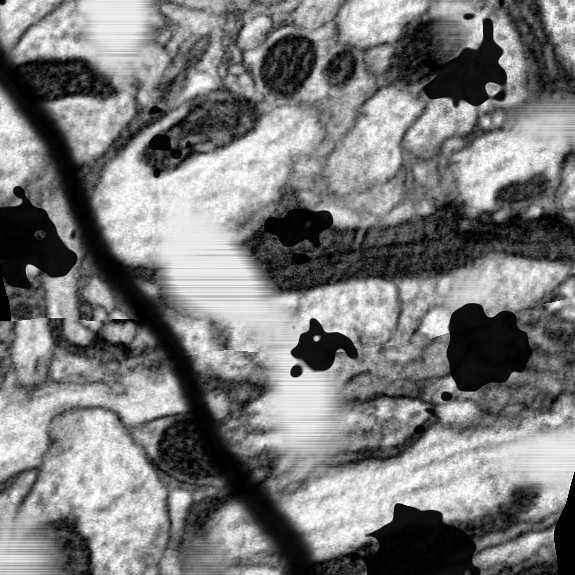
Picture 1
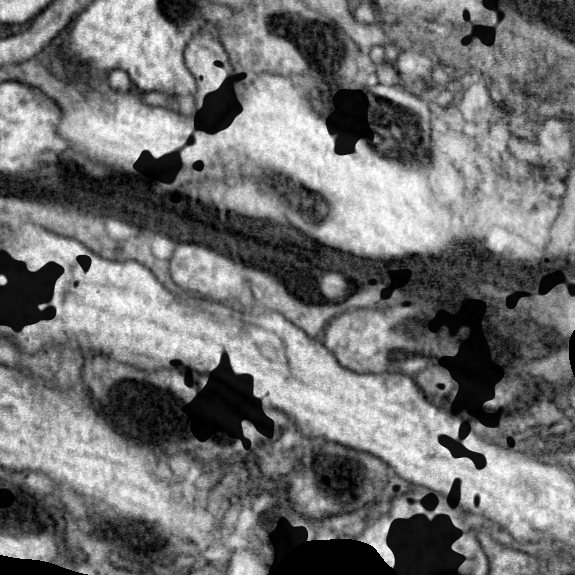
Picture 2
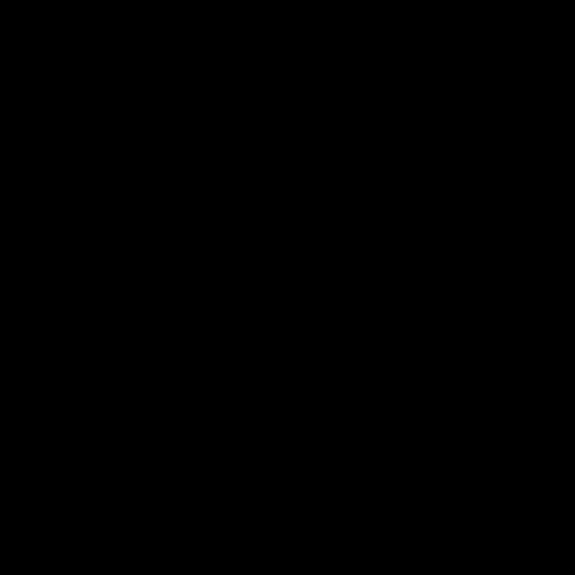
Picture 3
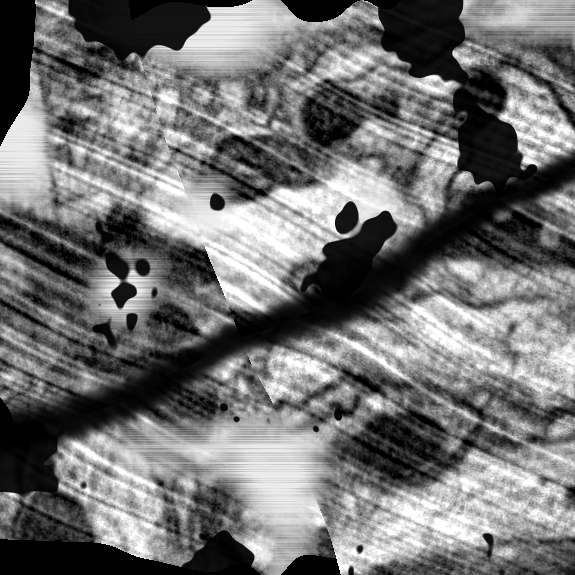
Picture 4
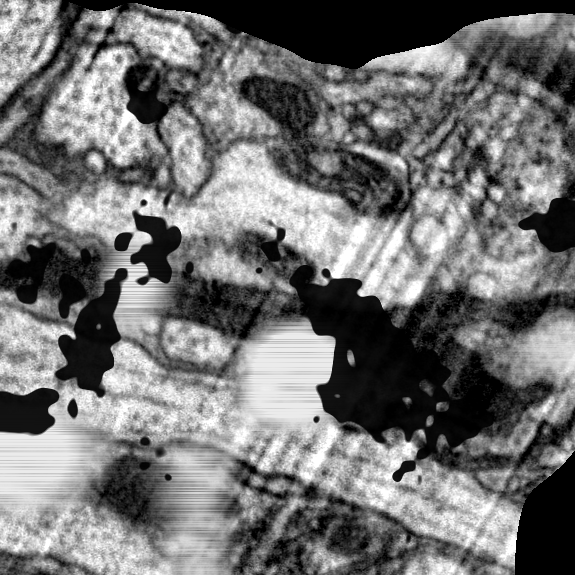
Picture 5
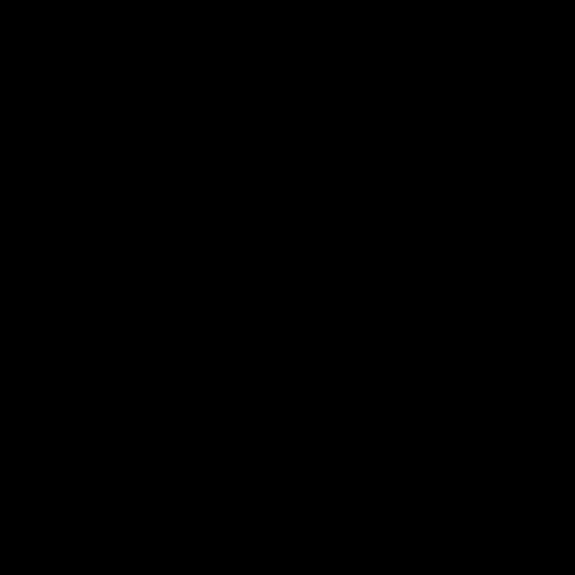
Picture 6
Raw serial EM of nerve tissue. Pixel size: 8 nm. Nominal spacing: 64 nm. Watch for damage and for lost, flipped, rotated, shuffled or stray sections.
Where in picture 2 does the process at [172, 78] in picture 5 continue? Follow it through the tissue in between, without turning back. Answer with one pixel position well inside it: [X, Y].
[214, 13]

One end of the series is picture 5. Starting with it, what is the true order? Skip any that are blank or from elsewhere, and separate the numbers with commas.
5, 2, 4, 1

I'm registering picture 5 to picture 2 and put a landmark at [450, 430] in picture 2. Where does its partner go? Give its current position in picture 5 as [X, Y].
[454, 480]

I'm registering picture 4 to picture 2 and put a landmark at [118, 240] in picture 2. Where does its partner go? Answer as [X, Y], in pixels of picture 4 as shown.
[465, 280]

